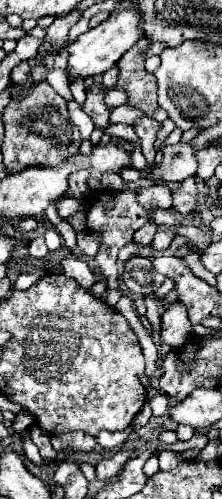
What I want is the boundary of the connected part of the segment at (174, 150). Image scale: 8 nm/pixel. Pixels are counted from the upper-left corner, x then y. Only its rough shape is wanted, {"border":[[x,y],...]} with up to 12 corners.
{"border":[[191,142],[165,146],[153,178],[183,182],[199,162]]}

